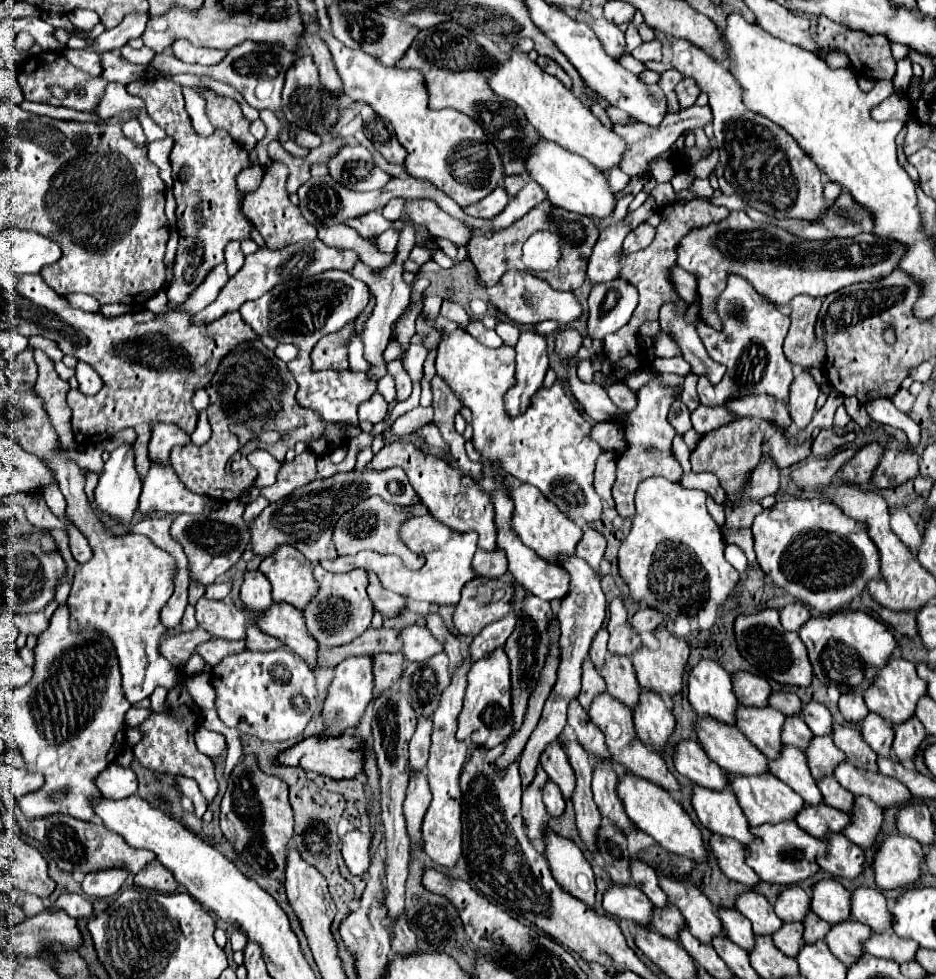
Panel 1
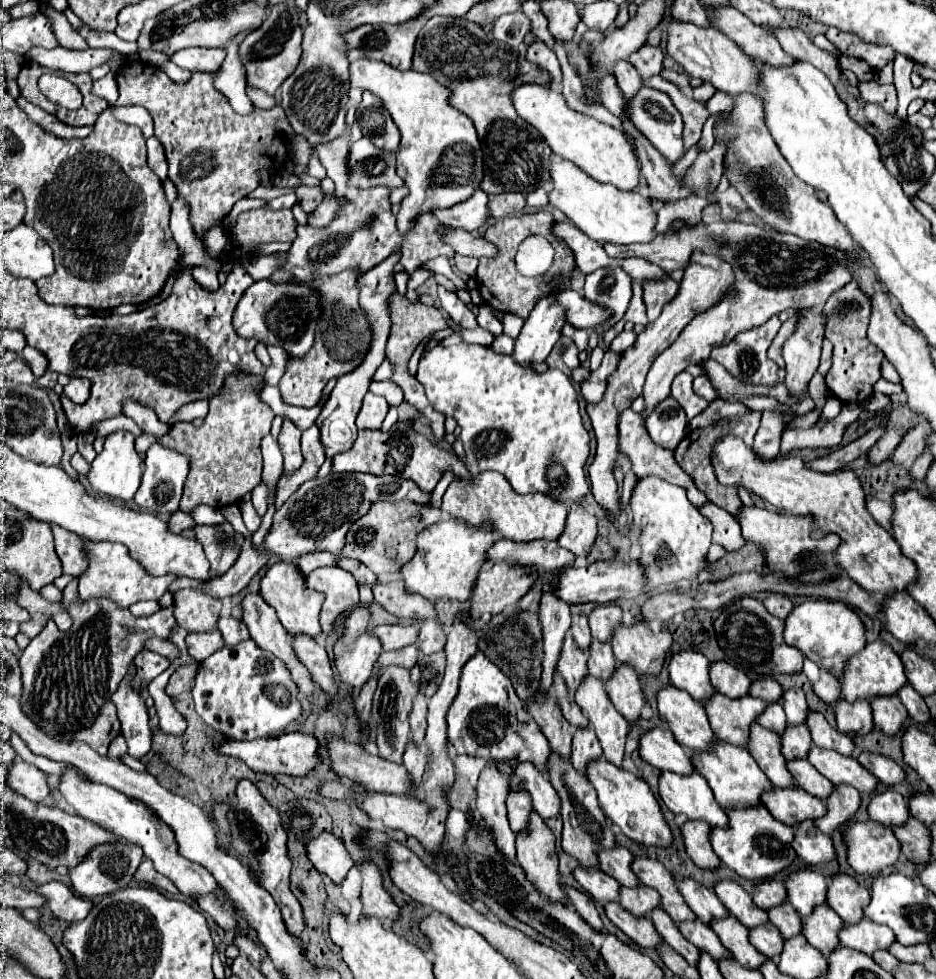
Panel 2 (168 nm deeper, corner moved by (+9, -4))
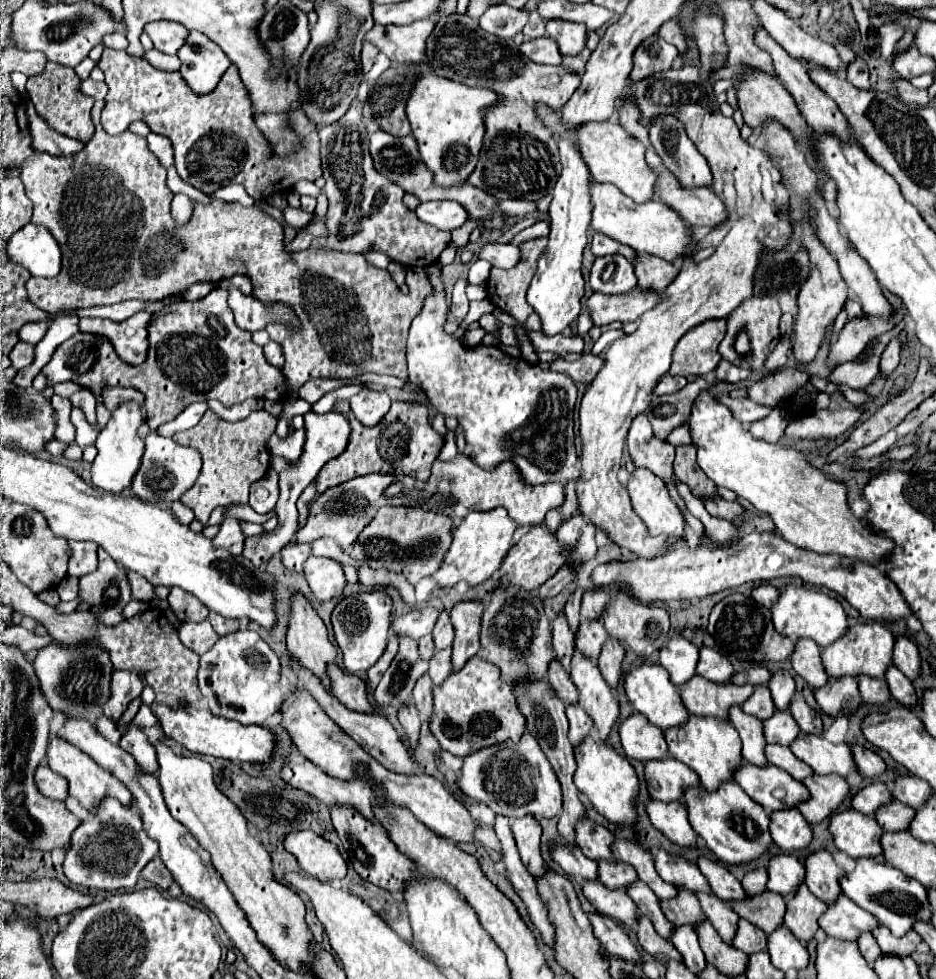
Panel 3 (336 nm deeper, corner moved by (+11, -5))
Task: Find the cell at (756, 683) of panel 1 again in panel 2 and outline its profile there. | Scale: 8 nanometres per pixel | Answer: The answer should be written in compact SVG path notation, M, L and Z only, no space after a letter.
M728 662L710 664L710 682L714 690L726 694L728 698L742 698L748 694L750 688L750 678Z

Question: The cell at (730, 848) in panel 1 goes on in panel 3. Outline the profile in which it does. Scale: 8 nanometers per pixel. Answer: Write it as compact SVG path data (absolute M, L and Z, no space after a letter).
M650 801L646 805L646 811L650 815L650 821L656 829L660 829L672 843L680 847L696 847L698 835L694 833L688 811L680 803L662 803L662 801Z

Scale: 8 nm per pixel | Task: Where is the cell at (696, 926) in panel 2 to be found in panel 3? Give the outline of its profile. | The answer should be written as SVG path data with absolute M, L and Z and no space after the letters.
M684 889L678 891L676 899L662 901L662 911L664 911L666 919L676 927L682 927L682 925L696 927L698 923L702 923L706 919L706 915L700 909L698 897Z

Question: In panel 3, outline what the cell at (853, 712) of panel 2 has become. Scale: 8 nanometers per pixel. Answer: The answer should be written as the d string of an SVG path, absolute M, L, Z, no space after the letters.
M830 677L826 687L814 691L814 697L820 709L830 717L856 713L862 703L858 693L858 681L852 677L842 677L842 679Z

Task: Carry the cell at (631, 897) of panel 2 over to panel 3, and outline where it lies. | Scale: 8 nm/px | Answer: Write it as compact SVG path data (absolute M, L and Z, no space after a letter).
M598 861L598 871L600 871L600 879L606 887L610 889L622 889L628 891L628 887L638 881L638 875L634 871L634 867L626 865L626 863L606 863L606 861Z

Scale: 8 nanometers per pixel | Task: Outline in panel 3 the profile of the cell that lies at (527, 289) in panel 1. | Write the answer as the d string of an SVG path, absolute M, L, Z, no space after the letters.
M634 287L626 295L592 293L586 299L584 309L590 313L594 325L608 325L614 321L628 323L640 317L644 311L652 309L658 301L660 297L652 291L640 291L640 287Z

